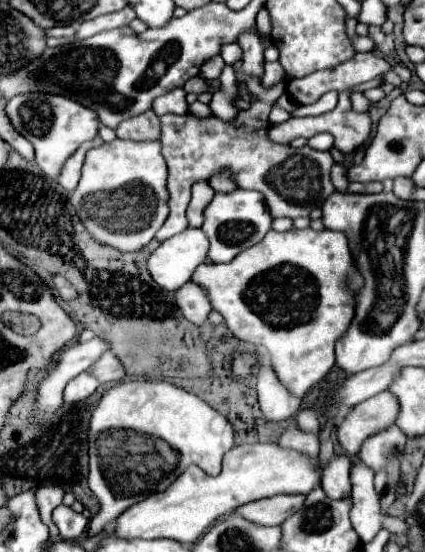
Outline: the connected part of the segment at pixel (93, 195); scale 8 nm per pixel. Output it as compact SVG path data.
M113 140L107 144L101 144L99 148L89 150L85 164L83 164L83 176L79 180L79 186L71 194L71 204L75 206L81 222L93 234L95 240L101 244L113 246L121 252L135 252L141 250L149 240L155 236L155 232L161 228L161 224L169 216L169 194L167 194L167 164L161 156L161 142L129 142L129 140Z

